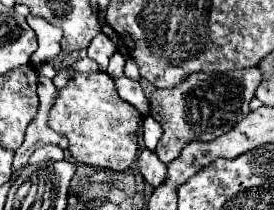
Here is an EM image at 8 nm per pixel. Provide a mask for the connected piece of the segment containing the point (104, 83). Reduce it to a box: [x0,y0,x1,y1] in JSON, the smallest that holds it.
[48,71,140,171]

